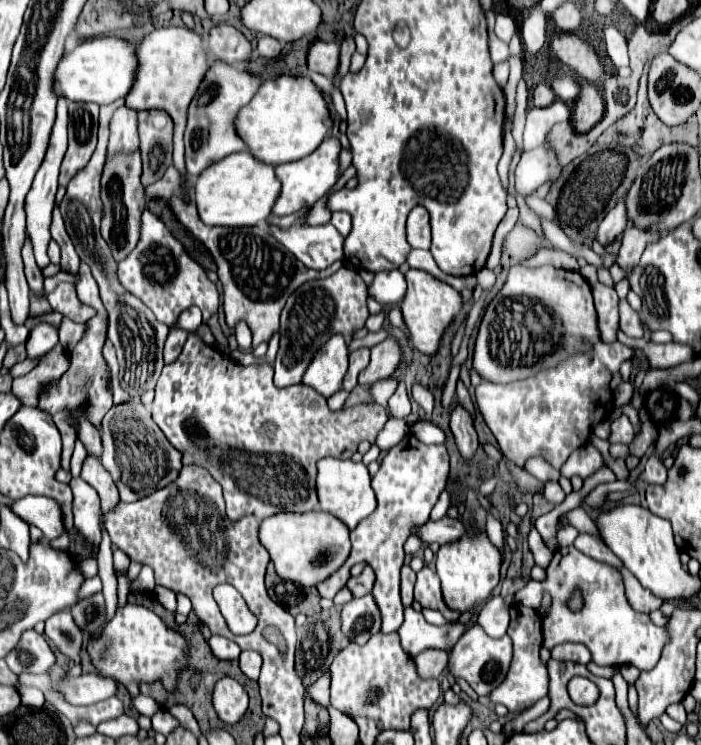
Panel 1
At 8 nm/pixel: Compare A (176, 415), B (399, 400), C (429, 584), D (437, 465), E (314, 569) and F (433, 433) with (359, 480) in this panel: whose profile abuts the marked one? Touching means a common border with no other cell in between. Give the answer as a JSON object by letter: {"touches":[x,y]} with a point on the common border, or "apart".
{"A":{"touches":[316,473]},"B":"apart","C":"apart","D":{"touches":[375,506]},"E":{"touches":[335,517]},"F":"apart"}

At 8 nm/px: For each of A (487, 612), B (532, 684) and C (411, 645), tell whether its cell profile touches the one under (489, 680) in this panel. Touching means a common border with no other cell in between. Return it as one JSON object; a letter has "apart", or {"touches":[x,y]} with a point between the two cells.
{"A":{"touches":[489,635]},"B":{"touches":[508,667]},"C":{"touches":[457,641]}}

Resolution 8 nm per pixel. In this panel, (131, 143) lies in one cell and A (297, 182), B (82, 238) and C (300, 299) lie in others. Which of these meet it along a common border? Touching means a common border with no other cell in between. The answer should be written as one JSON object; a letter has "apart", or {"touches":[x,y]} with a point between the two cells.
{"A":"apart","B":{"touches":[108,126]},"C":"apart"}

